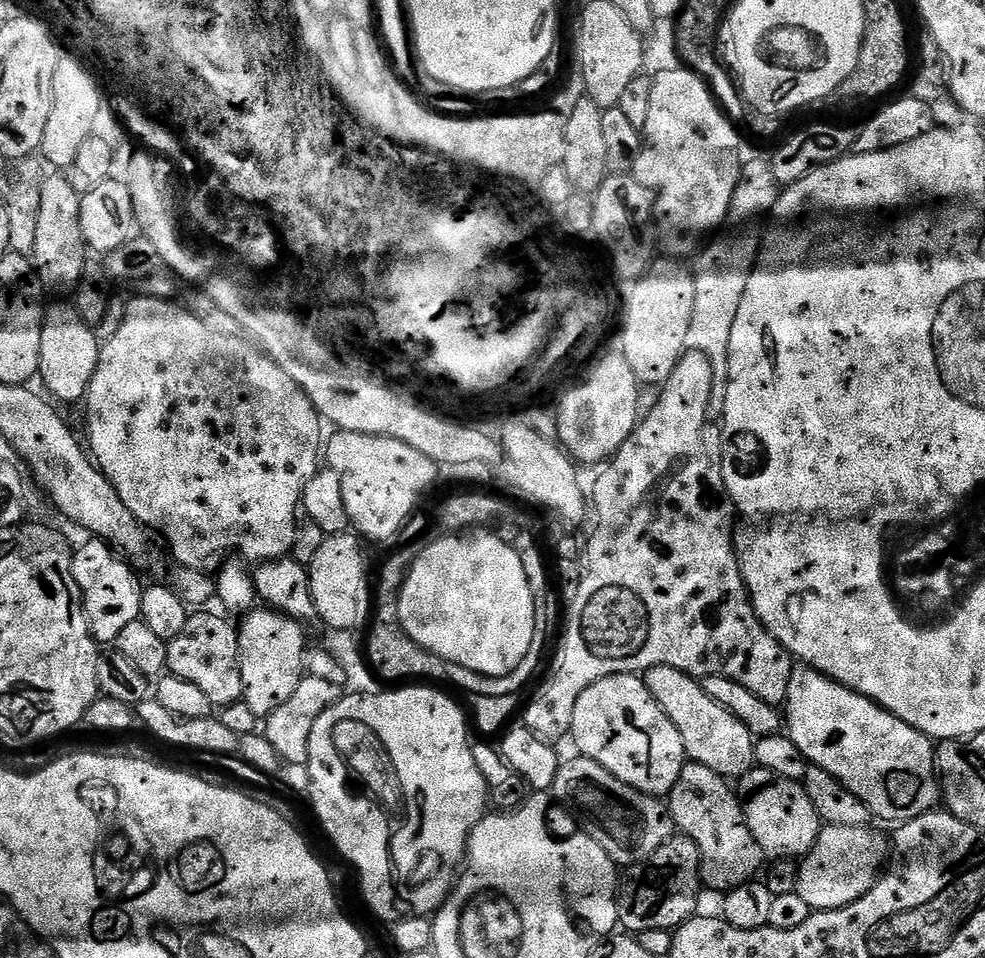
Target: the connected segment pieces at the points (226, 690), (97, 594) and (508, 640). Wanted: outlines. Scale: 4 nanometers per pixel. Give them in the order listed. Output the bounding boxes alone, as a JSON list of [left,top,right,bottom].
[[167,610,244,709],[72,538,142,645],[397,531,538,678]]

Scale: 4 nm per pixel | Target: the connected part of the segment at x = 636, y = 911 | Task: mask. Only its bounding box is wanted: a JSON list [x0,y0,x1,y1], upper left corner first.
[616,834,702,934]

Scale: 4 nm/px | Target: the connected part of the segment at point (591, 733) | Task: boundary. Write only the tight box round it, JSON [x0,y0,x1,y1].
[570,673,686,798]

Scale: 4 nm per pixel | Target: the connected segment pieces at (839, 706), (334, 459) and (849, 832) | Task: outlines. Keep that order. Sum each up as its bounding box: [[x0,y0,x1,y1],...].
[[782,666,942,822],[326,430,437,541],[795,826,886,912]]

